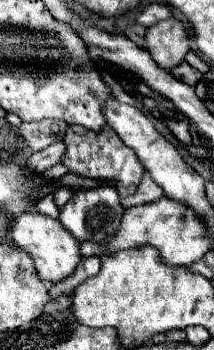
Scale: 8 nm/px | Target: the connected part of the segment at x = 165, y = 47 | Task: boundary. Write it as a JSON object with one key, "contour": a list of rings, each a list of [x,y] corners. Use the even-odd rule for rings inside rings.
{"contour":[[[168,18],[146,30],[146,48],[160,68],[172,70],[190,52],[190,36],[180,20]]]}

